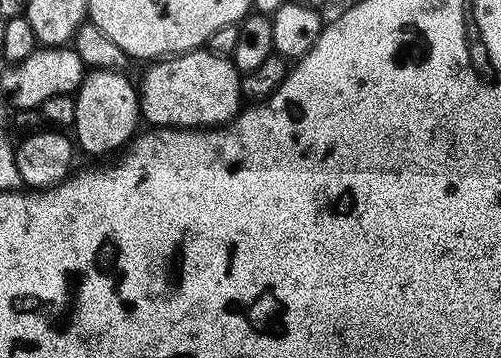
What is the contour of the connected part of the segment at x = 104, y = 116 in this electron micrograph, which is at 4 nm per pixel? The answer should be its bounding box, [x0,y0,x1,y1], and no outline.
[73,68,141,156]

